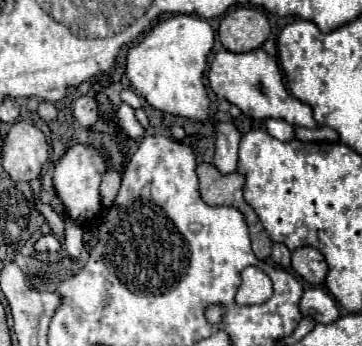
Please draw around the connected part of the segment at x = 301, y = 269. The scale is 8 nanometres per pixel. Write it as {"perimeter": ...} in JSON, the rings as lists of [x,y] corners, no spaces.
{"perimeter":[[[311,246],[297,248],[291,258],[293,270],[311,286],[323,286],[327,276],[327,262],[323,254]]]}

